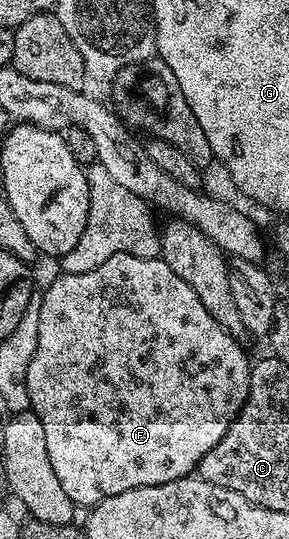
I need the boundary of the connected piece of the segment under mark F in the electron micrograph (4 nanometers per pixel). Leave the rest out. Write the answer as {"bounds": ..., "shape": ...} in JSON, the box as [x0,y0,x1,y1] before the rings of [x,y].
{"bounds":[28,254,252,508],"shape":[[[118,254],[117,256],[109,256],[109,260],[105,260],[105,264],[101,264],[101,268],[93,268],[93,272],[77,272],[76,274],[60,273],[59,278],[55,278],[47,286],[47,291],[42,291],[41,300],[41,320],[38,321],[38,339],[37,350],[33,354],[28,368],[28,394],[31,401],[30,409],[37,416],[37,420],[41,420],[41,428],[45,428],[45,448],[49,451],[49,460],[53,464],[53,472],[57,472],[57,480],[61,480],[61,488],[65,488],[69,500],[75,502],[76,507],[90,508],[95,506],[101,500],[105,500],[109,496],[117,496],[117,492],[129,492],[129,488],[141,488],[142,486],[160,486],[161,484],[169,484],[173,480],[181,480],[182,478],[194,475],[199,468],[199,462],[213,448],[217,448],[217,444],[226,436],[239,410],[247,402],[247,393],[251,387],[251,368],[252,359],[247,359],[247,354],[243,351],[244,343],[240,339],[235,338],[229,332],[225,332],[221,328],[221,324],[217,324],[217,320],[213,320],[213,316],[209,316],[209,312],[205,309],[205,304],[201,304],[197,292],[193,292],[193,288],[189,288],[189,284],[185,284],[185,280],[181,280],[181,276],[177,276],[177,272],[173,272],[173,268],[169,268],[169,264],[165,264],[162,257],[158,258],[142,258],[141,256],[133,256],[132,254]]]}

